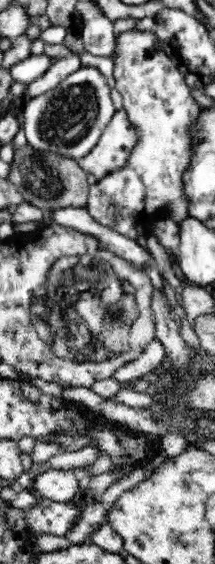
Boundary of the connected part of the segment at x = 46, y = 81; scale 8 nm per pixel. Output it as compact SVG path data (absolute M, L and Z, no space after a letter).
M69 50L66 51L50 61L48 70L40 80L34 81L27 87L26 98L34 98L37 95L46 93L46 91L55 89L62 81L67 79L68 75L79 71L81 67L82 59L80 59L80 55Z

